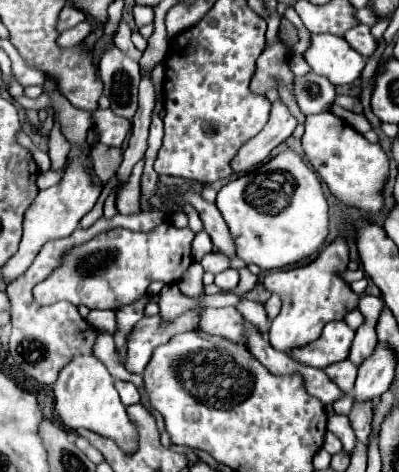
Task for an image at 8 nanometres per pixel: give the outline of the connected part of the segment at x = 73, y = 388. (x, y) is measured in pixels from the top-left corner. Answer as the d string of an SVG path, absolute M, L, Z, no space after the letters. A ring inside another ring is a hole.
M78 354L58 372L58 380L54 384L54 396L56 396L56 412L66 428L70 430L88 428L100 436L116 440L124 452L136 450L138 442L136 426L130 422L126 408L120 402L120 396L114 388L114 378L94 354Z

